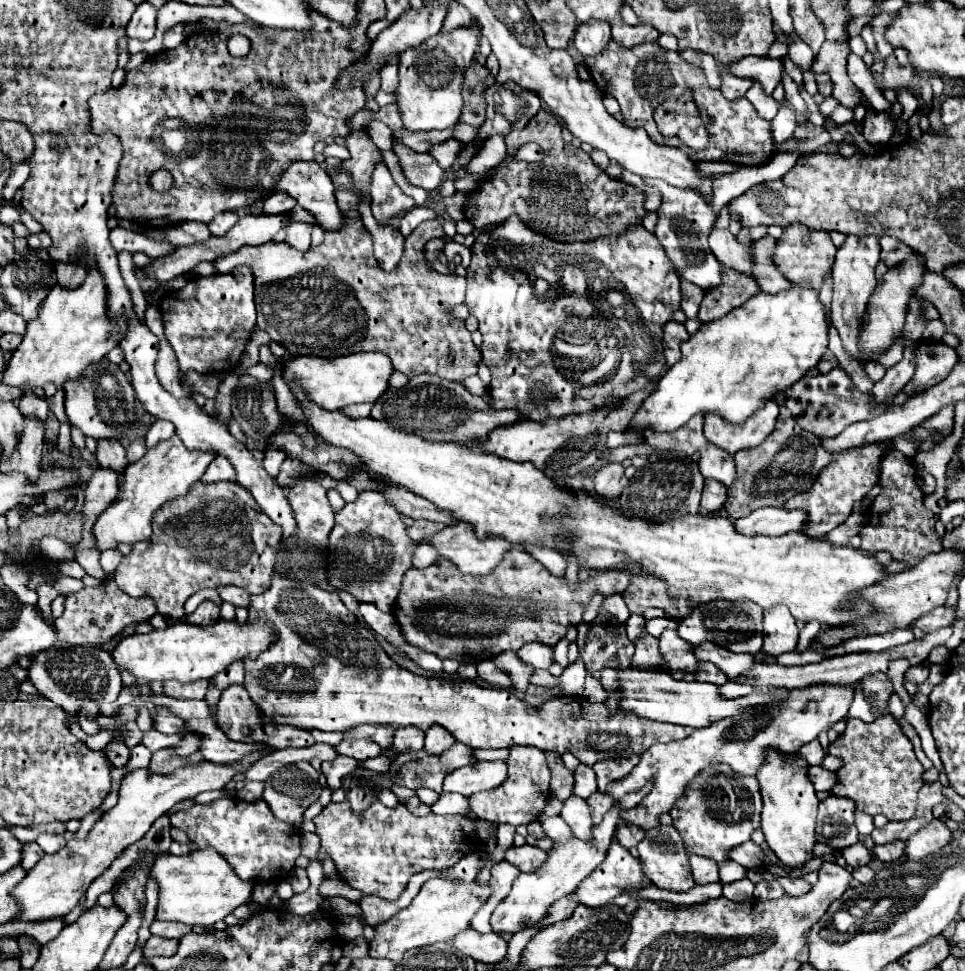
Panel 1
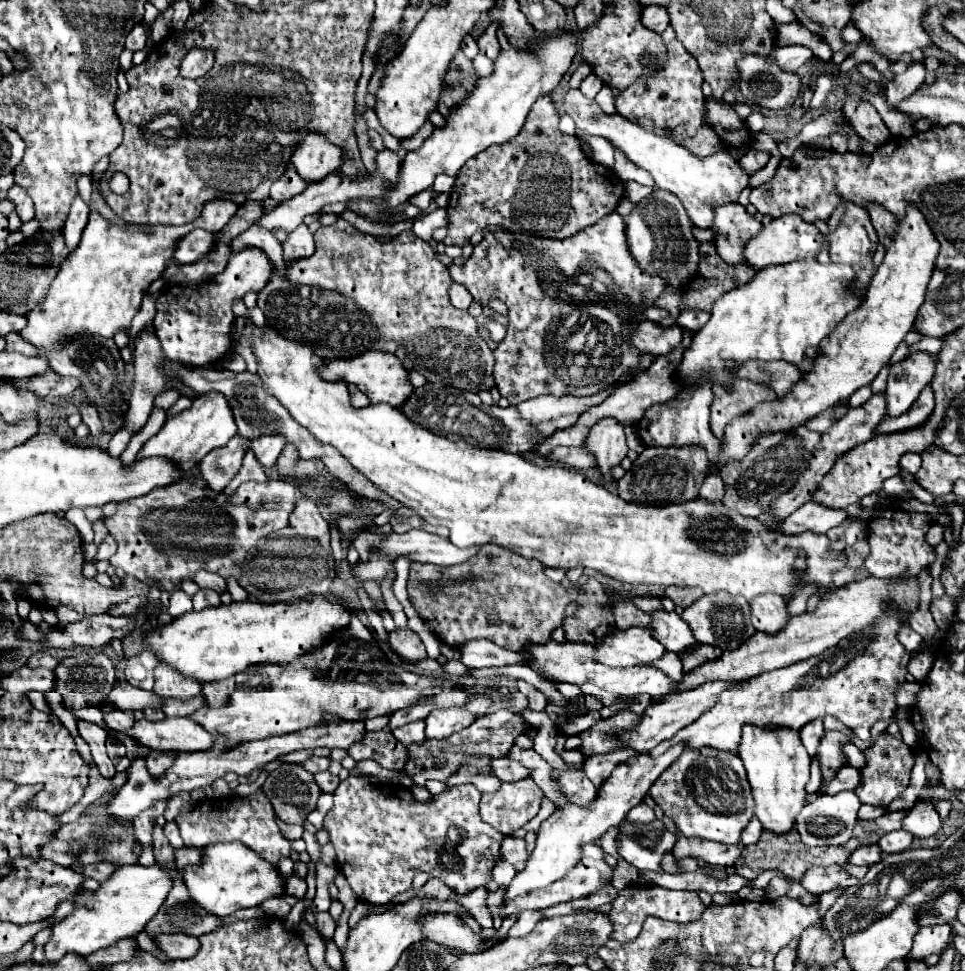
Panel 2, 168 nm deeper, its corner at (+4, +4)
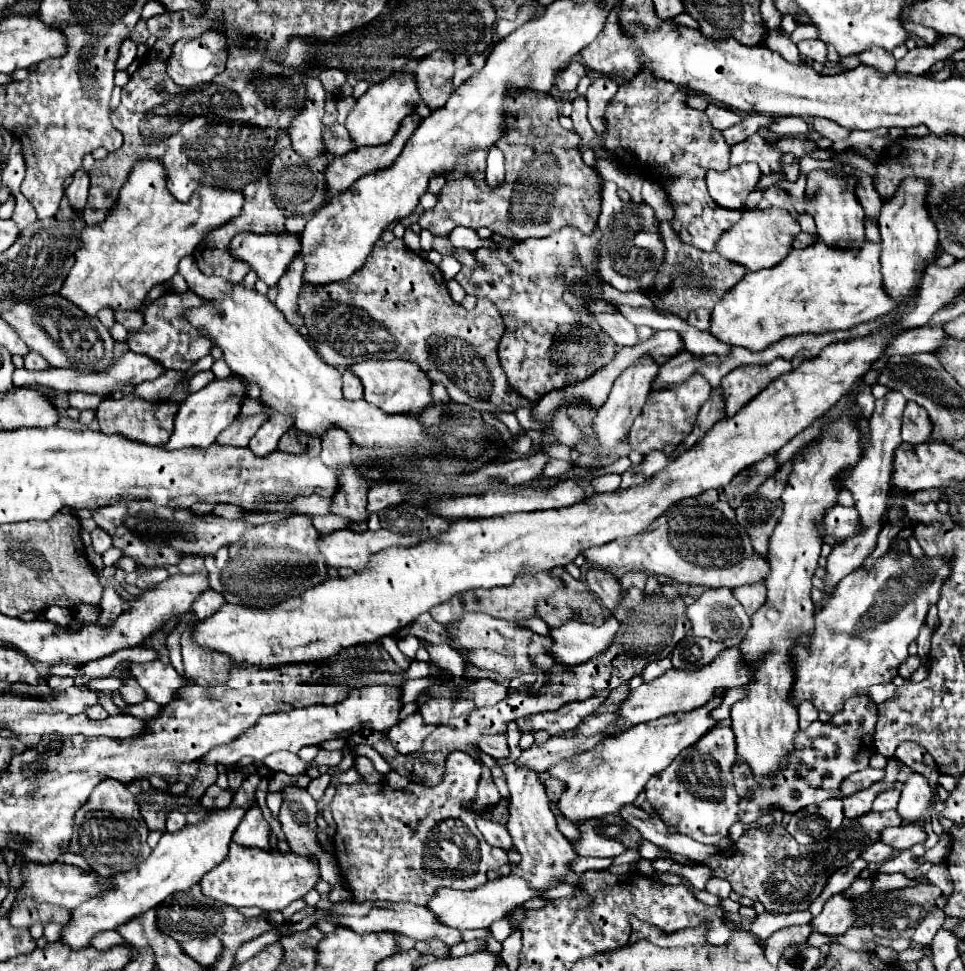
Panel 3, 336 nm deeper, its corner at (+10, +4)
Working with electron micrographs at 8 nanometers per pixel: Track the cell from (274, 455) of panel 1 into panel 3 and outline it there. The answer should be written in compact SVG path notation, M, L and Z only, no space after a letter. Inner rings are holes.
M272 411L270 419L258 429L258 433L250 441L250 449L256 455L266 455L272 453L278 447L280 437L292 427L292 417L284 417L284 413Z

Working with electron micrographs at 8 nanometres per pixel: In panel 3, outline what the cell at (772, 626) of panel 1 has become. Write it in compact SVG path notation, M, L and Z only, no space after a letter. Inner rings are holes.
M762 583L736 587L736 589L732 589L732 593L740 601L740 605L746 609L748 615L754 615L766 601L766 587Z

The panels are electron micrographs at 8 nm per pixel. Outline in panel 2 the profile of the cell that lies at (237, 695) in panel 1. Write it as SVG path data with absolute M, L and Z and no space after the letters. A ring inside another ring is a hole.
M226 679L226 681L210 681L202 685L202 693L206 695L206 703L214 705L214 709L224 707L226 701L230 699L234 691L234 679Z

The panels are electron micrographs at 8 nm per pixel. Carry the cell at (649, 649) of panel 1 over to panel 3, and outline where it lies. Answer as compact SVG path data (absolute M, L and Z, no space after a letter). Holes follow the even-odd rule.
M588 569L586 571L586 583L590 587L592 593L596 593L596 597L608 607L614 611L614 607L618 605L618 601L622 599L622 593L620 593L620 581L604 571L604 569Z

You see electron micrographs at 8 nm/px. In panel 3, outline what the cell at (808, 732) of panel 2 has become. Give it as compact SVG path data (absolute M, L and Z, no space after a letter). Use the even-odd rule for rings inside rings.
M802 701L798 705L798 715L800 715L800 729L806 729L814 719L818 719L818 709L812 703Z

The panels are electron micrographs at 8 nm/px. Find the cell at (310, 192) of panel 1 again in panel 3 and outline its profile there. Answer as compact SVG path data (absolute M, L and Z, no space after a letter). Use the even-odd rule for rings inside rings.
M308 77L304 85L306 85L304 109L290 121L288 133L294 151L304 159L312 159L324 153L322 115L324 115L326 93L320 81L316 81L316 77Z

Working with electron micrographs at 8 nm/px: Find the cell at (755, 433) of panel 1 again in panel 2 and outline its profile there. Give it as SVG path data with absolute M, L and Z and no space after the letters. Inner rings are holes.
M738 379L732 385L732 391L726 391L722 385L712 387L714 401L710 407L710 429L718 439L724 437L724 429L734 417L742 417L756 405L776 399L776 393L766 385L758 385L746 379Z

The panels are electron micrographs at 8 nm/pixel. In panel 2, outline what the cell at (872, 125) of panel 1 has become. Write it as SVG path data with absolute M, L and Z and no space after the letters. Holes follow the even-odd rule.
M914 63L906 69L906 73L896 75L892 83L886 85L886 101L890 107L898 105L898 101L910 97L910 93L914 93L922 83L924 83L926 71L922 63Z

